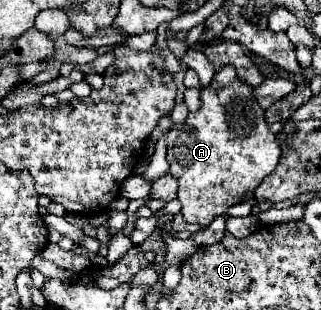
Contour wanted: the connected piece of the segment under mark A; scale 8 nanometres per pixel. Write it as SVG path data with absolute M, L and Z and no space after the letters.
M226 65L214 75L212 83L202 89L202 107L188 115L182 129L168 131L166 161L170 163L170 175L178 181L178 201L182 203L180 213L184 215L184 221L208 227L218 215L228 217L228 207L236 205L248 191L254 191L260 181L276 169L280 153L276 135L264 121L264 109L256 105L252 97L252 87L240 83L232 65Z

